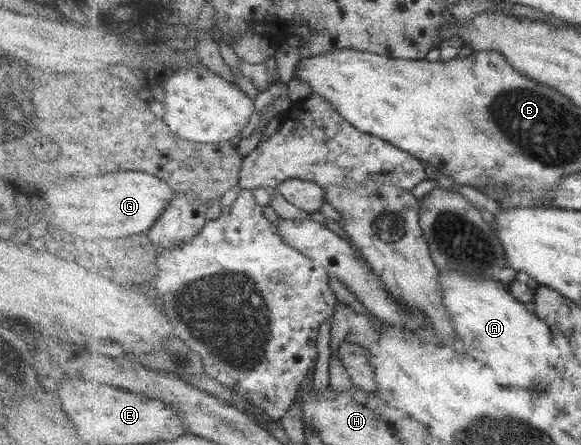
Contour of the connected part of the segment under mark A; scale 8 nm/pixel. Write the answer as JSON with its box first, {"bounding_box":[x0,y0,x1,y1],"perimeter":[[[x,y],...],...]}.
{"bounding_box":[438,269,558,397],"perimeter":[[[440,269],[438,280],[444,292],[444,304],[453,315],[456,334],[465,344],[468,355],[473,355],[478,361],[498,372],[497,382],[500,385],[528,389],[533,392],[534,388],[542,385],[544,386],[542,397],[548,395],[550,389],[554,389],[554,384],[540,384],[550,383],[556,371],[556,361],[558,361],[558,347],[554,345],[554,337],[548,323],[538,318],[535,313],[530,313],[525,303],[515,298],[514,294],[510,293],[510,289],[496,279],[476,277],[476,275],[466,277],[462,273],[450,273]]]}

